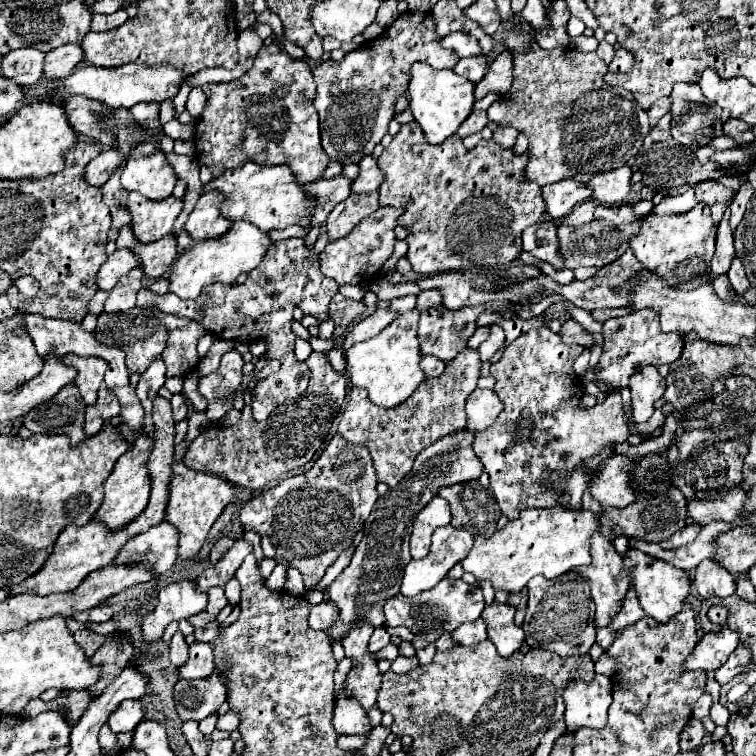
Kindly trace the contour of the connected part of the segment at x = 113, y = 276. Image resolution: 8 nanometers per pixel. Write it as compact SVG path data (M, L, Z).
M128 248L114 250L98 272L96 282L98 282L100 290L112 290L118 284L118 280L136 266L140 266L140 258L136 254L132 254L132 250L128 250Z

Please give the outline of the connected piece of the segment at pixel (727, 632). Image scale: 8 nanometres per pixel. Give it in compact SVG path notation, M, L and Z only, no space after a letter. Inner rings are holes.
M722 628L718 634L714 632L704 634L702 640L696 644L694 652L682 664L682 668L686 672L694 670L714 672L728 660L728 656L734 652L736 646L738 646L738 636L730 628Z

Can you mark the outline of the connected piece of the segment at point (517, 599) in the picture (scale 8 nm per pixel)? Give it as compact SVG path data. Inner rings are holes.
M526 590L522 592L512 592L508 598L508 604L516 608L516 616L514 616L514 624L522 626L524 622L524 612L526 612Z

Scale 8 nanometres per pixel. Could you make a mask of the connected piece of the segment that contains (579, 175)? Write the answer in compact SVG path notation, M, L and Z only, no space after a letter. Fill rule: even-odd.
M534 40L528 52L516 52L512 88L508 90L504 100L498 100L488 108L488 118L490 122L512 126L528 136L530 160L526 166L526 176L530 182L536 182L540 186L564 178L588 182L596 174L624 166L640 152L642 140L650 132L648 114L638 106L630 92L618 92L610 86L604 86L602 78L606 72L608 66L594 52L580 52L576 48L558 48L548 52L542 50Z

